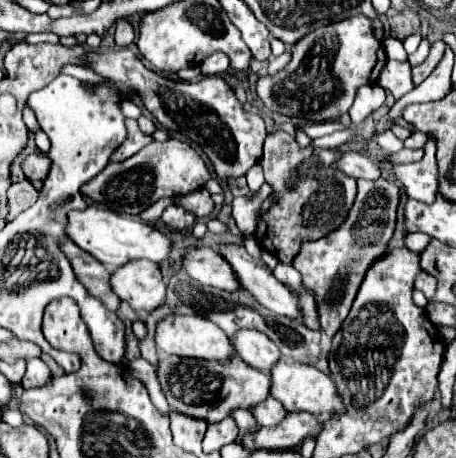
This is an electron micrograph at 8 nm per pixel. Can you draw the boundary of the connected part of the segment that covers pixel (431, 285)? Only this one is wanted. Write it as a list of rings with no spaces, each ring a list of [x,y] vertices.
[[[421,272],[417,278],[415,278],[415,288],[421,290],[427,298],[433,296],[435,288],[437,288],[437,280],[433,280],[433,276],[429,276],[427,272]]]

